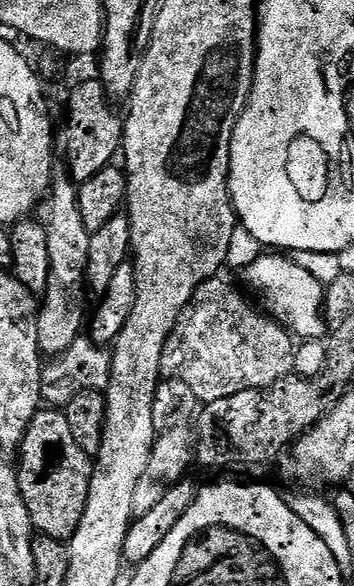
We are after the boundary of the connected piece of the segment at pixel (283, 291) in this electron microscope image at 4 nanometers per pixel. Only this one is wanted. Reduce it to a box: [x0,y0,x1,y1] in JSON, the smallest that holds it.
[242,254,326,341]

